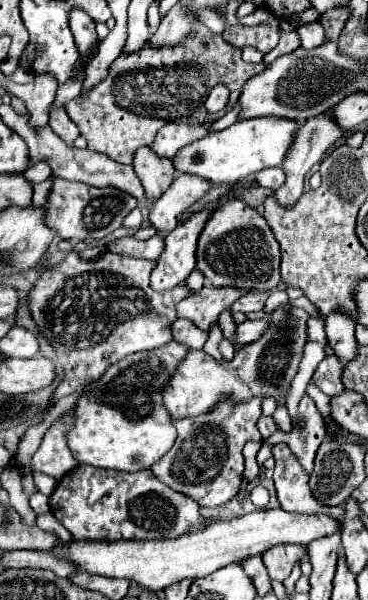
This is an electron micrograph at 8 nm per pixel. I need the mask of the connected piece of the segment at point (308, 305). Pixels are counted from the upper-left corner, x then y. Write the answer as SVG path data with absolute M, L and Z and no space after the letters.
M302 296L297 299L289 299L288 305L290 307L301 307L313 317L324 317L306 296Z

